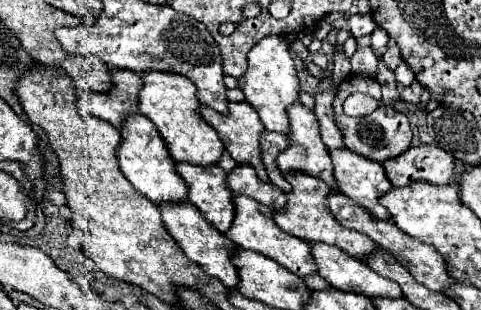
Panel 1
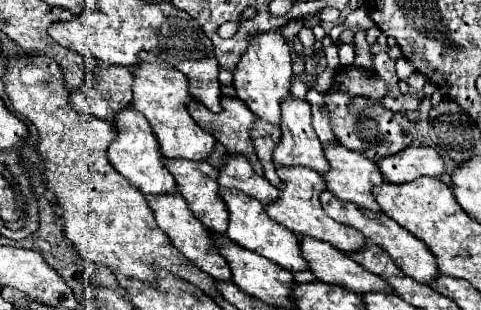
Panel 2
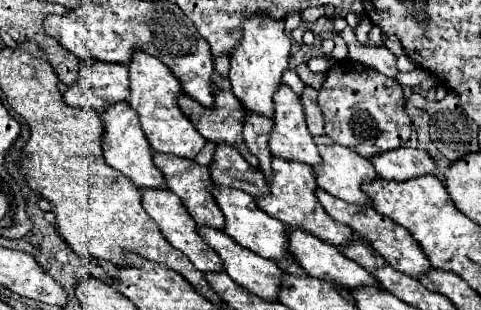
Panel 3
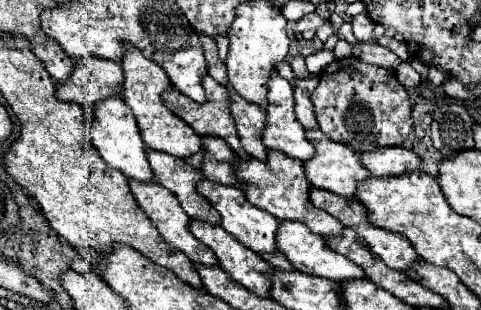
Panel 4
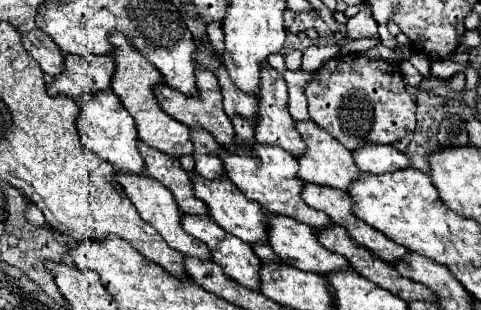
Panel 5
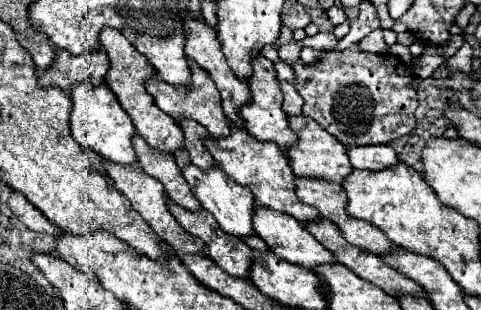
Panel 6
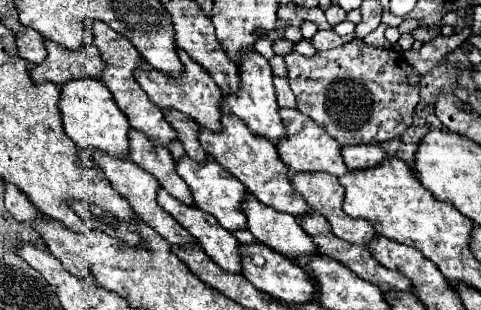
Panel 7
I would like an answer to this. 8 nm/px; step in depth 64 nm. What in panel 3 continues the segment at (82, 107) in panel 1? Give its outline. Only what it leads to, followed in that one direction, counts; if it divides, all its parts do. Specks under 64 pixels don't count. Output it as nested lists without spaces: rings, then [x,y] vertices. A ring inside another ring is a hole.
[[[82,60],[78,80],[62,94],[70,106],[90,108],[96,114],[102,114],[110,104],[128,100],[128,96],[128,68],[98,60],[90,60],[88,64]]]

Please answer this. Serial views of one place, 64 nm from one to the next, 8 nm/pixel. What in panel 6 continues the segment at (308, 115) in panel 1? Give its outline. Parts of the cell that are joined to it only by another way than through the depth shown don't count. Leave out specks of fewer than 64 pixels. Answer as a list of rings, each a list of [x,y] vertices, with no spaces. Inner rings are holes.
[[[256,56],[256,60],[252,60],[252,74],[248,76],[248,88],[250,88],[250,102],[244,104],[238,114],[242,116],[242,120],[246,122],[246,130],[256,138],[256,140],[268,140],[268,142],[276,142],[280,148],[288,148],[296,142],[296,134],[292,134],[290,126],[288,126],[288,118],[282,110],[282,90],[280,84],[276,80],[276,72],[274,72],[274,64],[264,58],[264,56]]]

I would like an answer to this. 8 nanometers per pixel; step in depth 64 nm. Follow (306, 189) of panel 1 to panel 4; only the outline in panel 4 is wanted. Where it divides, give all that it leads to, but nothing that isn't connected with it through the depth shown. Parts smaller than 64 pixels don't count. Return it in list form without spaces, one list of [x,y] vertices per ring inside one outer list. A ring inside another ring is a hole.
[[[266,150],[266,160],[256,160],[256,158],[248,158],[248,160],[236,160],[234,162],[234,176],[238,178],[238,182],[246,184],[246,196],[248,200],[270,212],[274,218],[278,220],[296,220],[306,224],[314,234],[320,236],[338,236],[342,232],[342,224],[332,218],[328,212],[318,210],[312,206],[312,202],[308,200],[308,190],[310,190],[310,182],[304,176],[304,166],[300,160],[286,156],[280,150]]]

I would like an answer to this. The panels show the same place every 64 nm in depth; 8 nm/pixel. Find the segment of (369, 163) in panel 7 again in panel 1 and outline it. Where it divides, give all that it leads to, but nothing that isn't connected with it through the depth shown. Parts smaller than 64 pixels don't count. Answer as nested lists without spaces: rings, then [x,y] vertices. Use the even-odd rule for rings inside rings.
[[[428,144],[408,148],[404,154],[386,160],[382,166],[394,186],[410,186],[416,180],[440,186],[448,184],[454,176],[452,154]]]

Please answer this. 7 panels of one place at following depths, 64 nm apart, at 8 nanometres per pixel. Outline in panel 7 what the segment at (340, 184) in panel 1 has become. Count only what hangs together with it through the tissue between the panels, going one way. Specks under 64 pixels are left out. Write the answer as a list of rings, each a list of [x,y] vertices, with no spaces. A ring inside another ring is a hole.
[[[280,108],[280,118],[286,130],[286,138],[278,140],[276,148],[278,148],[280,160],[292,172],[328,172],[334,176],[342,176],[348,172],[340,156],[340,144],[336,144],[336,140],[332,140],[332,136],[328,136],[312,118],[304,116],[294,108],[286,108],[286,110]]]

